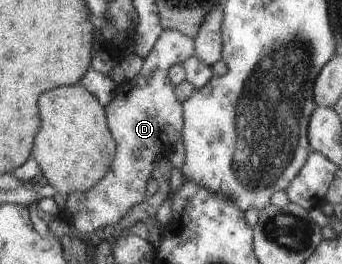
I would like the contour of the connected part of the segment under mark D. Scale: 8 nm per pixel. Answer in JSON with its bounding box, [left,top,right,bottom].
[58,30,194,242]

